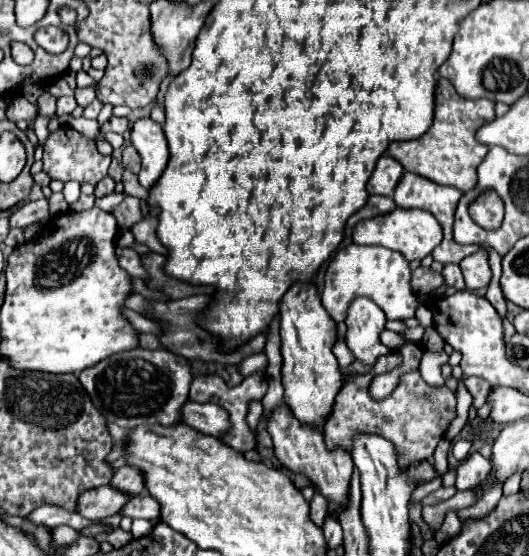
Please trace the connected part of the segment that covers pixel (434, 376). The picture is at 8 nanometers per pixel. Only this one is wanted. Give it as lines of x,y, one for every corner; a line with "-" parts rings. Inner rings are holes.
424,353
422,363
420,363
420,375
426,381
426,385
430,387
442,387
444,385
444,377
440,375
440,367
448,363
448,355
442,353

